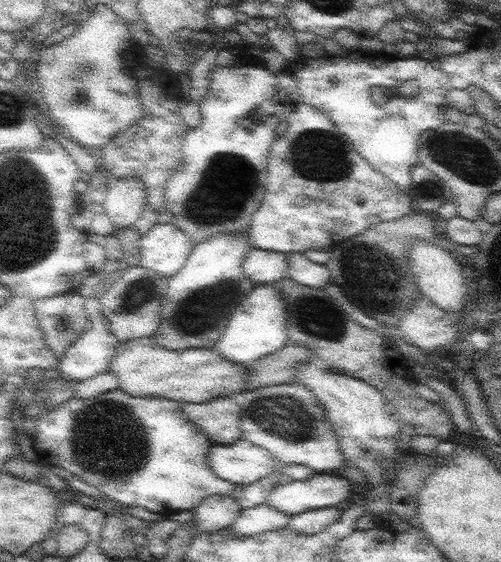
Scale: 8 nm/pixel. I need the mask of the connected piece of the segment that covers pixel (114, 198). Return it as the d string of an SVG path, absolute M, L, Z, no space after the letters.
M107 175L107 197L101 205L117 229L133 227L147 205L143 181L137 177L115 179Z

